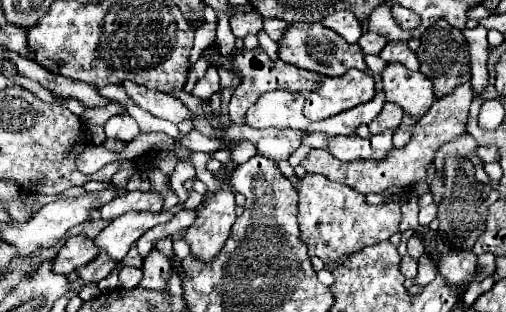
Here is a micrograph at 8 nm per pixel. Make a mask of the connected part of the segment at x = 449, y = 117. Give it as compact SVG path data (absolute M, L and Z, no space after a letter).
M464 83L456 87L450 95L436 99L430 107L430 111L416 121L412 139L404 149L394 149L386 159L382 161L352 161L352 163L342 163L336 157L332 157L324 149L310 149L306 159L302 161L302 167L306 173L320 173L332 181L340 181L358 193L382 193L388 187L410 187L416 181L422 181L428 177L428 167L434 161L434 155L438 147L462 133L466 133L466 121L470 113L470 103L472 103L472 85Z

